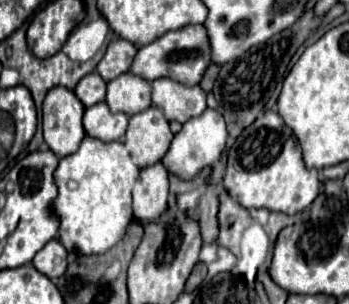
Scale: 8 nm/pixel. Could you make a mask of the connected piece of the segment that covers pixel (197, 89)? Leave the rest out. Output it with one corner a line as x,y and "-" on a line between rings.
157,78
153,82
151,100
165,112
167,120
177,120
181,124
207,108
207,94
199,84
187,86
171,78

